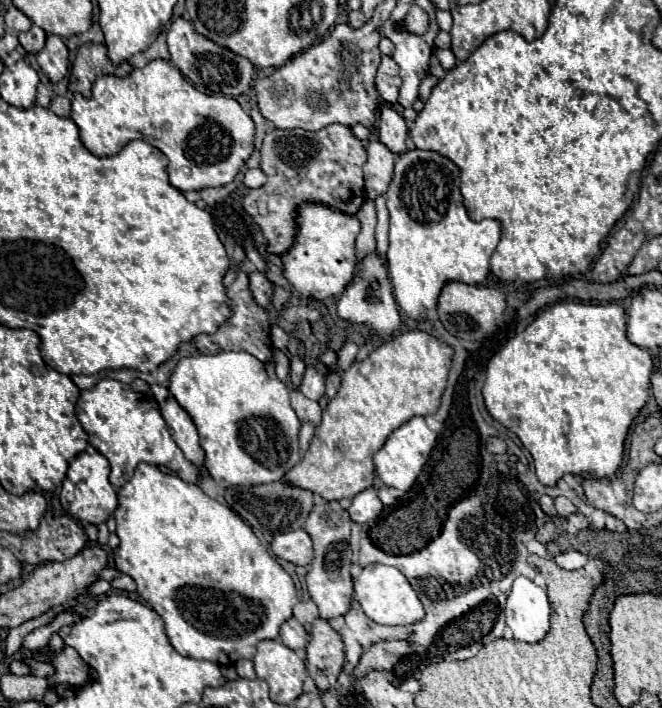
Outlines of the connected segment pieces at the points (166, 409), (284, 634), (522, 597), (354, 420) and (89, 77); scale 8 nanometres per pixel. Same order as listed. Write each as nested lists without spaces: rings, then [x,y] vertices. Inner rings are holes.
[[[168,397],[166,403],[160,405],[160,413],[166,419],[168,429],[172,433],[172,439],[182,449],[184,457],[188,457],[188,461],[192,461],[200,469],[200,473],[206,475],[204,449],[200,445],[200,437],[198,437],[196,425],[192,423],[190,415],[176,403],[174,397]]]
[[[290,617],[280,627],[280,641],[290,649],[302,649],[308,643],[308,633],[304,631],[304,627],[294,617]]]
[[[528,577],[514,579],[506,601],[506,625],[512,629],[514,639],[518,641],[538,643],[540,639],[544,639],[544,635],[550,629],[550,603],[548,603],[546,589],[534,585]]]
[[[422,331],[400,333],[374,349],[364,361],[354,361],[344,373],[336,397],[322,413],[322,423],[308,453],[286,473],[286,483],[308,489],[324,501],[352,499],[356,493],[372,487],[372,455],[408,419],[438,411],[450,363],[452,347]]]
[[[84,43],[72,63],[70,91],[90,97],[90,89],[100,75],[114,73],[114,67],[106,55],[106,47],[100,43]]]

